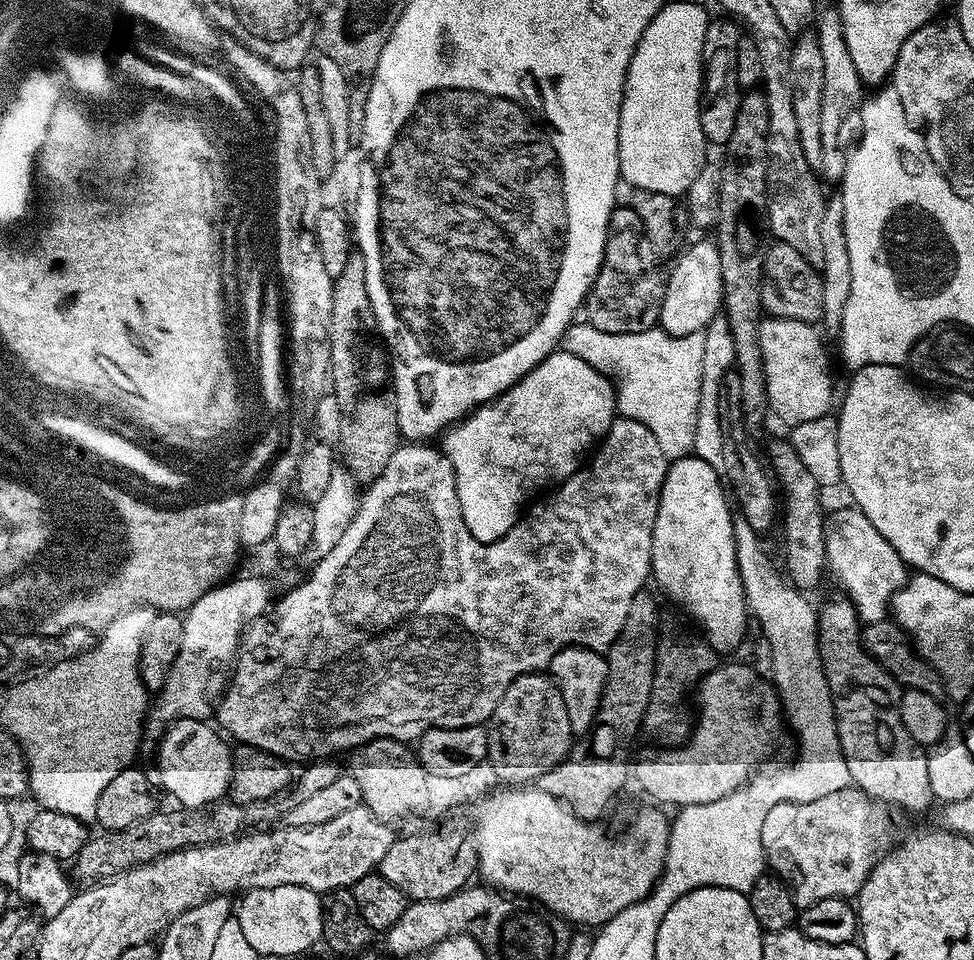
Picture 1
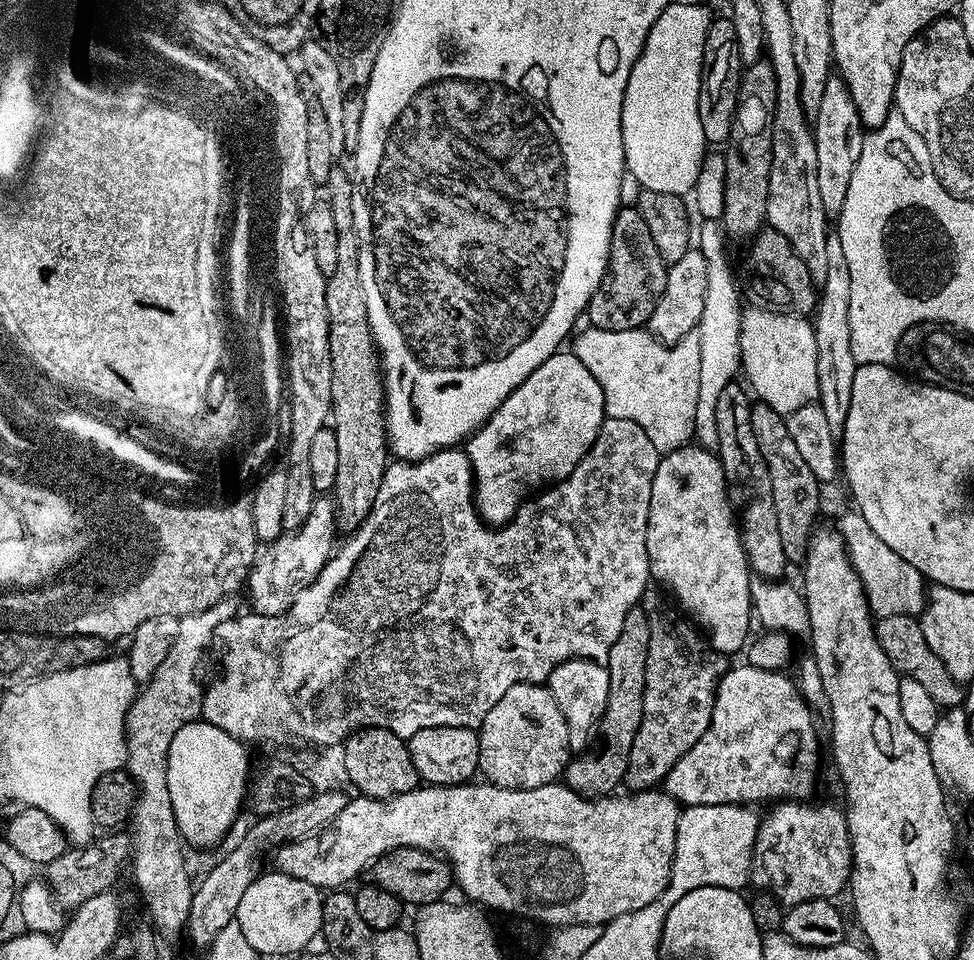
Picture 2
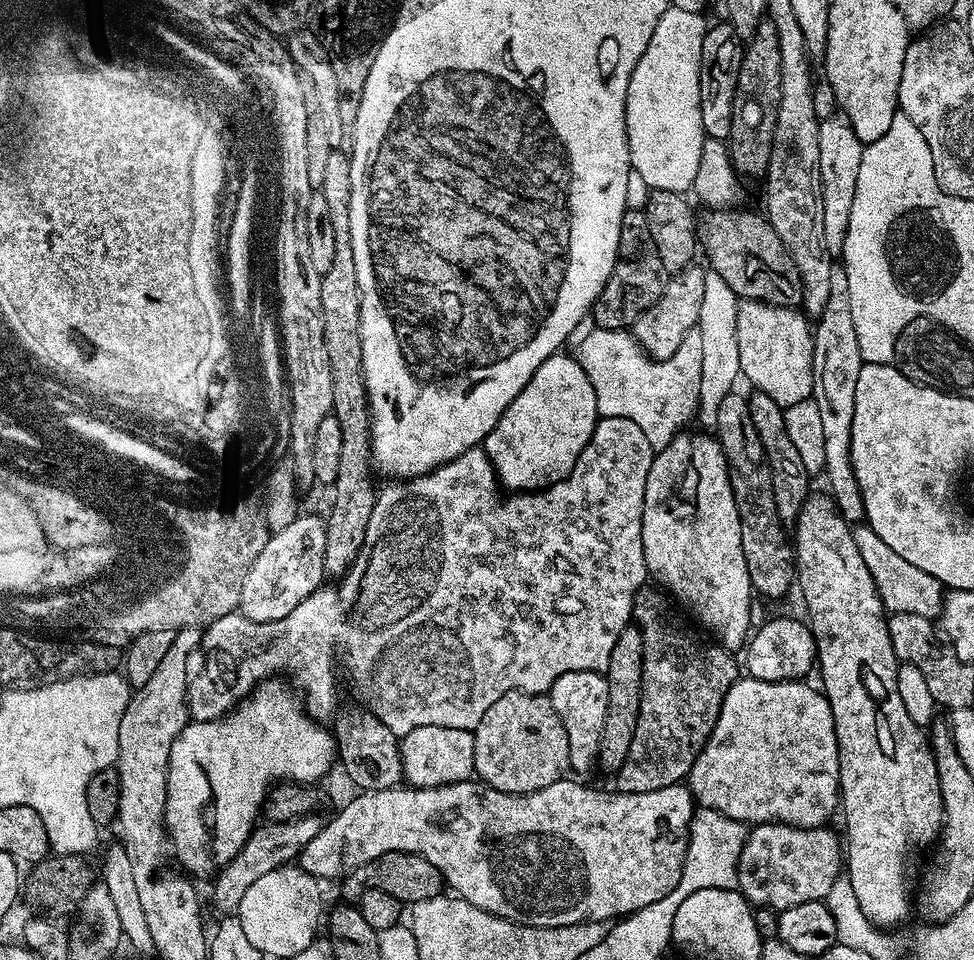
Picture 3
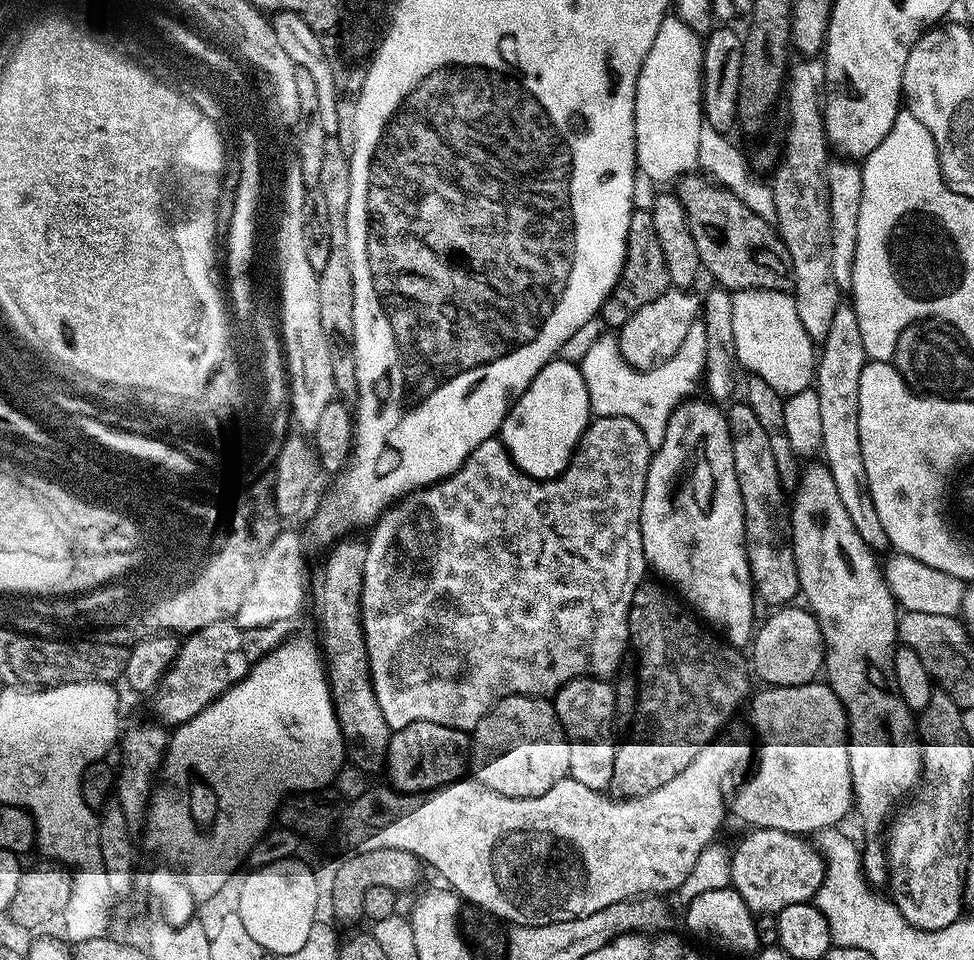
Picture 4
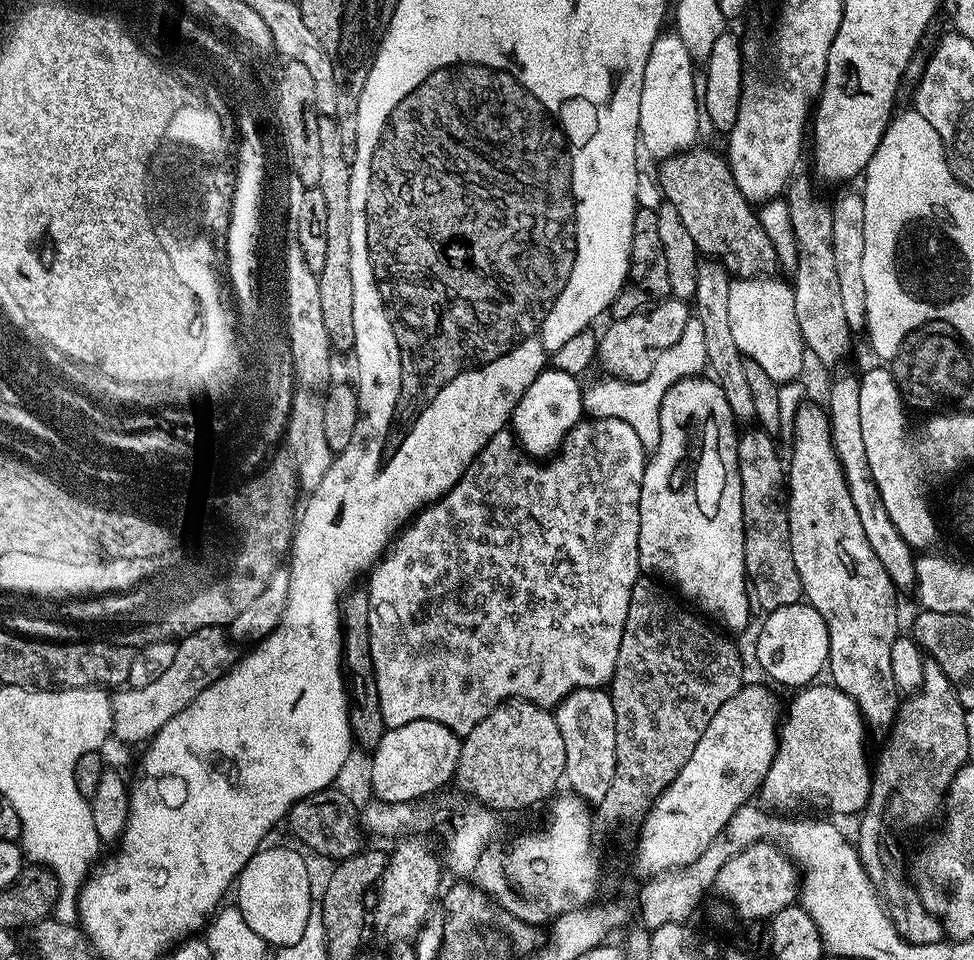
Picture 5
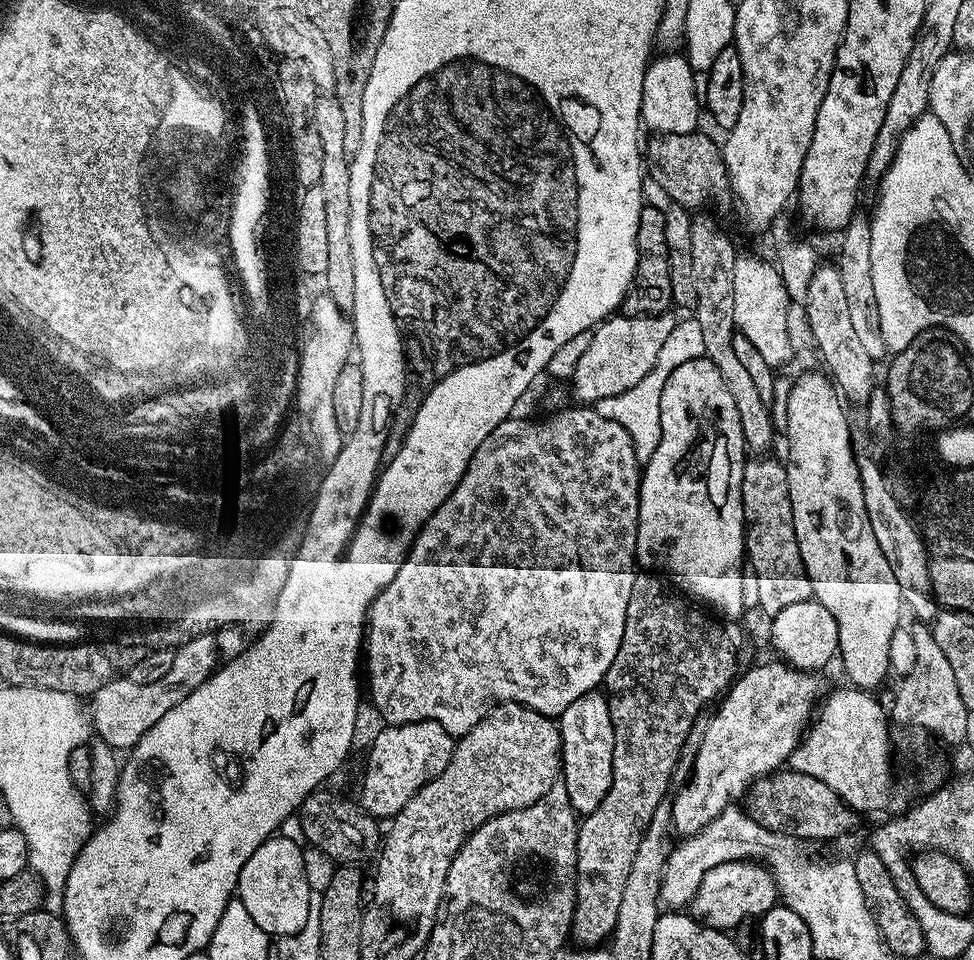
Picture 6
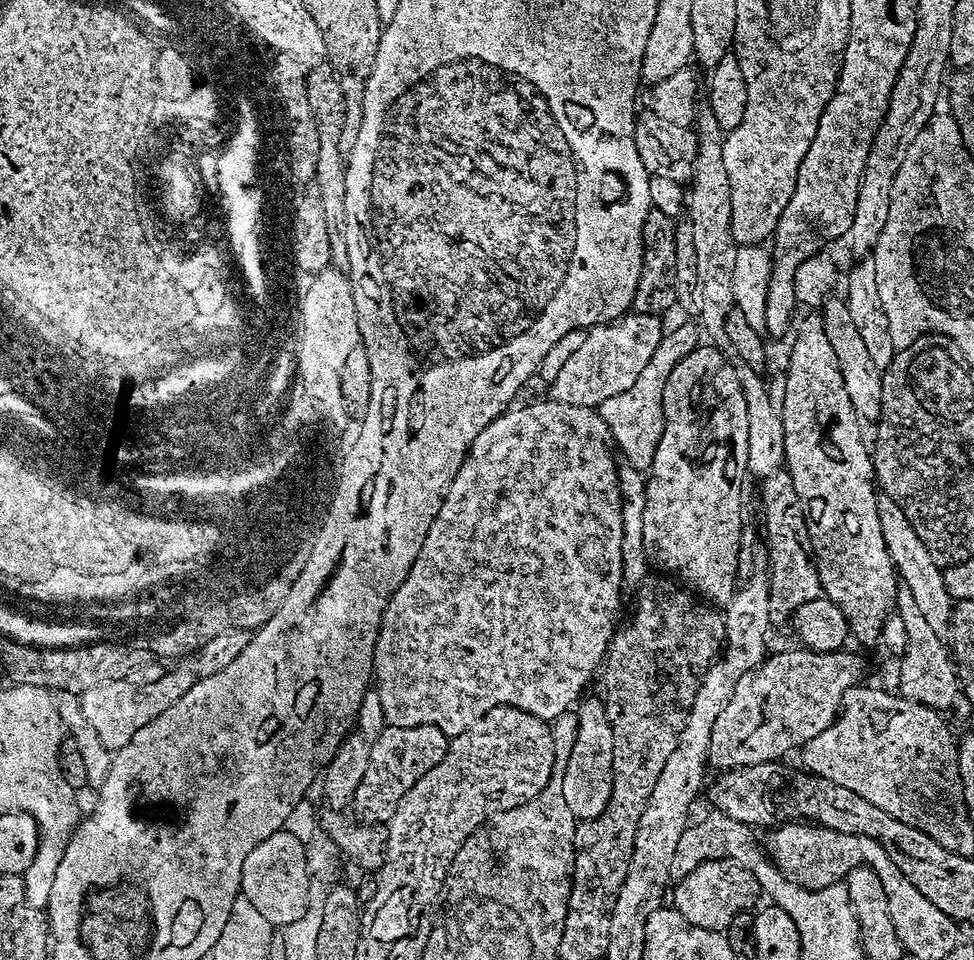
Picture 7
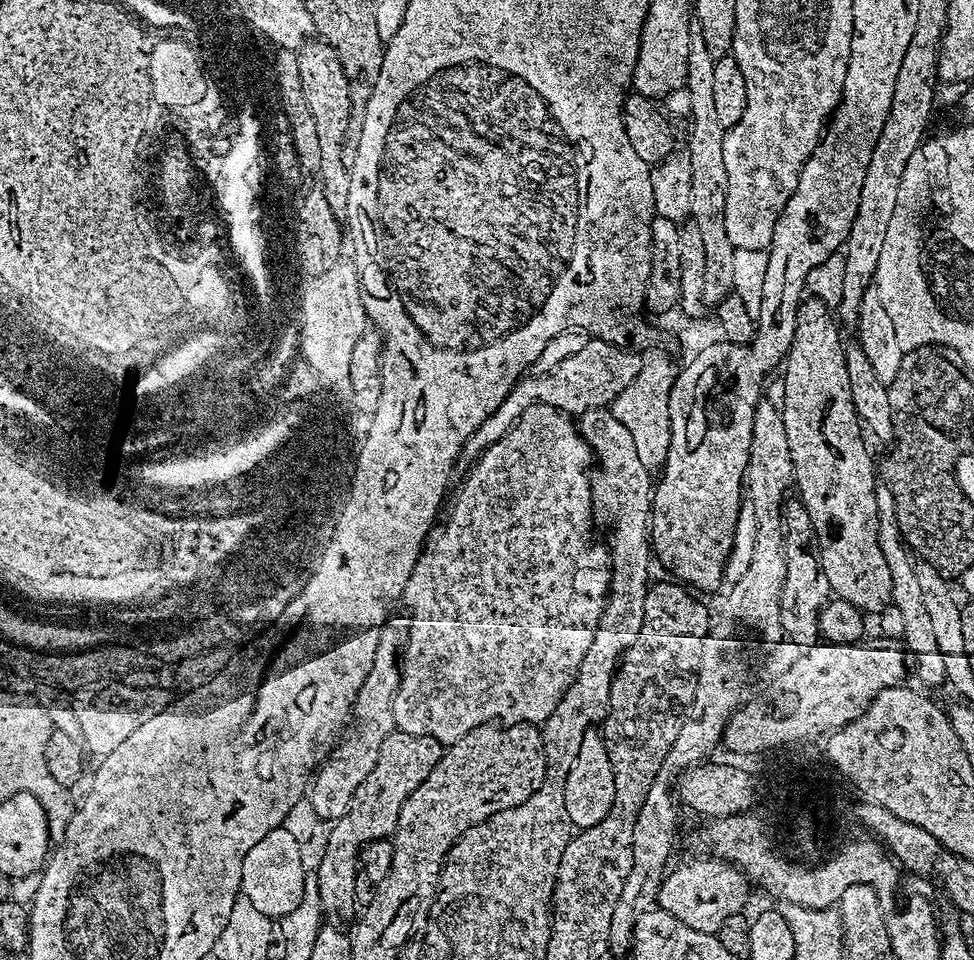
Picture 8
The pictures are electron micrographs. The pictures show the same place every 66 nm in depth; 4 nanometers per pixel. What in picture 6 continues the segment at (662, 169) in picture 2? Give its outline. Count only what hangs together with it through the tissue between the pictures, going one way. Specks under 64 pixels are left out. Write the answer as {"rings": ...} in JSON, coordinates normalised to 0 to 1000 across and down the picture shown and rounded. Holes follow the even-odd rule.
{"rings":[[[678,56],[666,66],[661,75],[659,90],[659,110],[657,120],[660,128],[665,129],[674,140],[704,140],[716,136],[721,121],[721,104],[717,99],[716,76],[706,67],[706,59],[702,56]]]}

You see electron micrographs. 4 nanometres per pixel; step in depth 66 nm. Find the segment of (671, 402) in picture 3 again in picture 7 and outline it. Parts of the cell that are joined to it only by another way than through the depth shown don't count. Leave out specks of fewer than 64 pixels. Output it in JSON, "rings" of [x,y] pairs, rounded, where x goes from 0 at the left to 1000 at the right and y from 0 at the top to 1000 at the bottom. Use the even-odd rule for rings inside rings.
{"rings":[[[683,349],[676,365],[671,365],[671,373],[667,373],[663,385],[659,385],[655,398],[651,398],[647,406],[618,419],[614,426],[628,452],[631,466],[638,472],[641,470],[645,474],[644,482],[660,494],[668,489],[678,457],[682,454],[682,403],[692,381],[696,381],[696,377],[700,377],[700,373],[704,373],[711,361],[711,355]]]}

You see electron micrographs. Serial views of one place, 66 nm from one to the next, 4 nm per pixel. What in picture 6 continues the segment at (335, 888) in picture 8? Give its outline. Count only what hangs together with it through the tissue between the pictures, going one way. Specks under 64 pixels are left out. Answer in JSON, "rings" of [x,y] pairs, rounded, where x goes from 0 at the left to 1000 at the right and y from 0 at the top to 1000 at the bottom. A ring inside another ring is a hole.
{"rings":[[[434,750],[424,754],[400,754],[391,759],[391,763],[383,769],[382,780],[378,783],[378,801],[375,802],[374,814],[370,817],[368,836],[381,850],[401,852],[410,848],[413,840],[417,840],[417,835],[421,835],[425,827],[429,827],[434,817],[445,813],[454,802],[458,802],[464,789],[466,769],[454,755],[445,750]]]}

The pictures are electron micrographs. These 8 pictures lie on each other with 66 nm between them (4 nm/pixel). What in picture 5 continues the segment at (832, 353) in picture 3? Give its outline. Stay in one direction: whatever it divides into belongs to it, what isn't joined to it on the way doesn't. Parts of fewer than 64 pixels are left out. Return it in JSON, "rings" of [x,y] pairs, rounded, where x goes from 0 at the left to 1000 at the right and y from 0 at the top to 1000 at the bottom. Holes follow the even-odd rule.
{"rings":[[[878,391],[876,393],[862,392],[850,404],[848,428],[856,469],[862,478],[864,494],[869,498],[869,506],[877,523],[877,531],[881,531],[885,552],[889,552],[889,565],[893,565],[893,573],[901,577],[901,585],[906,585],[910,598],[914,598],[916,607],[921,614],[935,614],[940,606],[940,579],[936,570],[926,560],[926,556],[922,556],[922,548],[914,544],[914,535],[910,535],[910,527],[906,527],[906,515],[901,515],[897,494],[893,494],[893,481],[889,478],[889,464],[885,456],[885,434],[881,423],[882,409],[883,398]]]}

